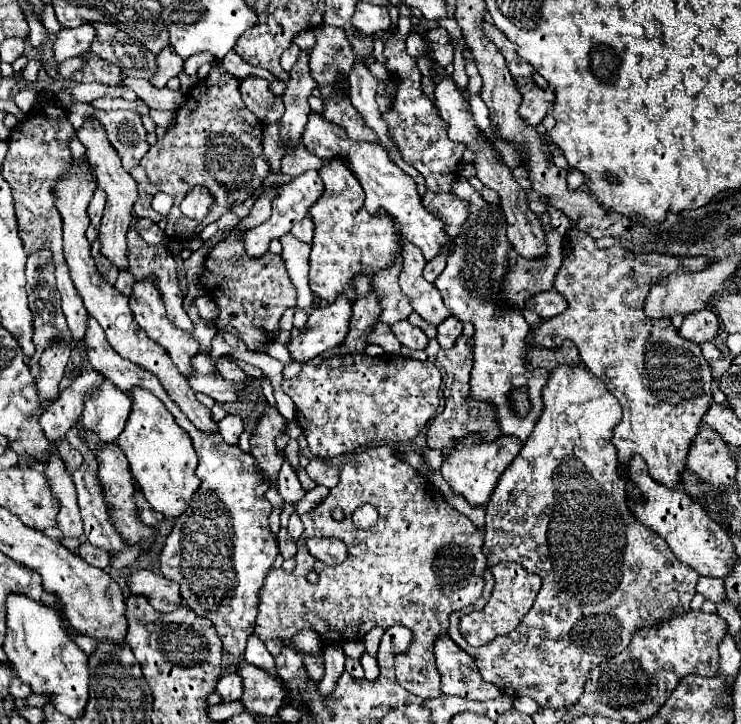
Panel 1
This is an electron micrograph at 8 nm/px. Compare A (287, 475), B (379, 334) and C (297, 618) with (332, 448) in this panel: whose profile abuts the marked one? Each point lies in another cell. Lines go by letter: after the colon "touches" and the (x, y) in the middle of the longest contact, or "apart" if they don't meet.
A: apart
B: touches (392, 353)
C: touches (371, 445)

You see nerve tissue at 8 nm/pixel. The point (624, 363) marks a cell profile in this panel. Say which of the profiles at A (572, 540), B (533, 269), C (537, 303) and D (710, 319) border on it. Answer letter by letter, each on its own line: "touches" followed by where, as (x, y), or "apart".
A: touches (617, 402)
B: touches (560, 262)
C: touches (563, 298)
D: touches (688, 338)

